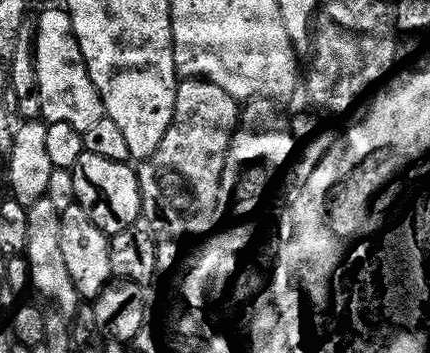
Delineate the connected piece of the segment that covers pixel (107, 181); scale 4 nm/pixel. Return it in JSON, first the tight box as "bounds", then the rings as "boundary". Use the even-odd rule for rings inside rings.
{"bounds":[72,152,142,235],"boundary":[[[82,152],[76,159],[72,175],[72,191],[74,200],[84,211],[88,211],[88,219],[100,227],[108,235],[124,231],[124,227],[135,224],[142,211],[140,187],[137,172],[127,162],[116,159],[103,159],[100,155]]]}

